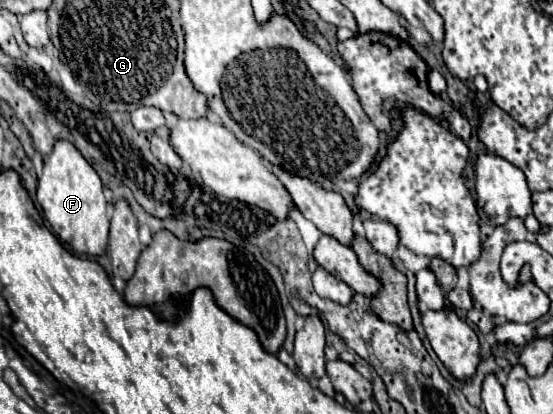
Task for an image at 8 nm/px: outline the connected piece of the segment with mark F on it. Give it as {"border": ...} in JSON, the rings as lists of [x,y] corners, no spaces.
{"border":[[[57,140],[53,152],[45,160],[43,174],[37,186],[37,202],[43,208],[53,232],[79,254],[99,256],[105,252],[109,236],[107,200],[103,196],[103,184],[95,168],[83,158],[83,154],[67,140]]]}

